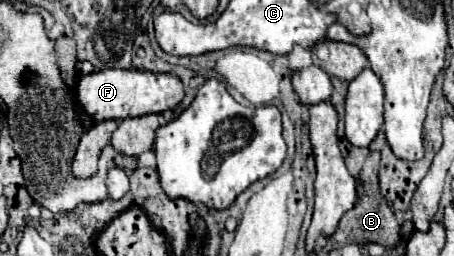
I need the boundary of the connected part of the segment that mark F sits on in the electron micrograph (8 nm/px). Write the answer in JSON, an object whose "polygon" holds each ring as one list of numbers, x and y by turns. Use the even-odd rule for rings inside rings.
{"polygon":[[101,70,87,74,77,84,80,104,97,122,103,120,125,120,131,116,143,116,151,112,173,110,183,100,183,84,173,74,153,74,141,70]]}

